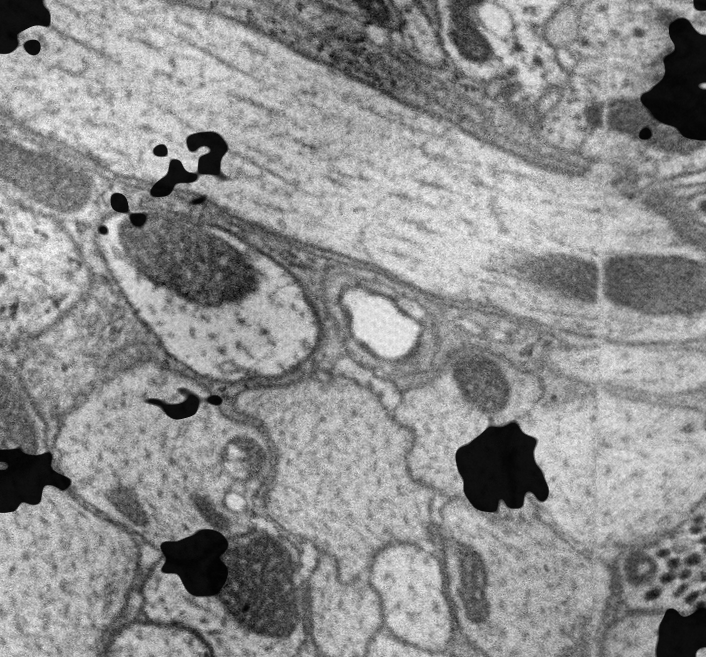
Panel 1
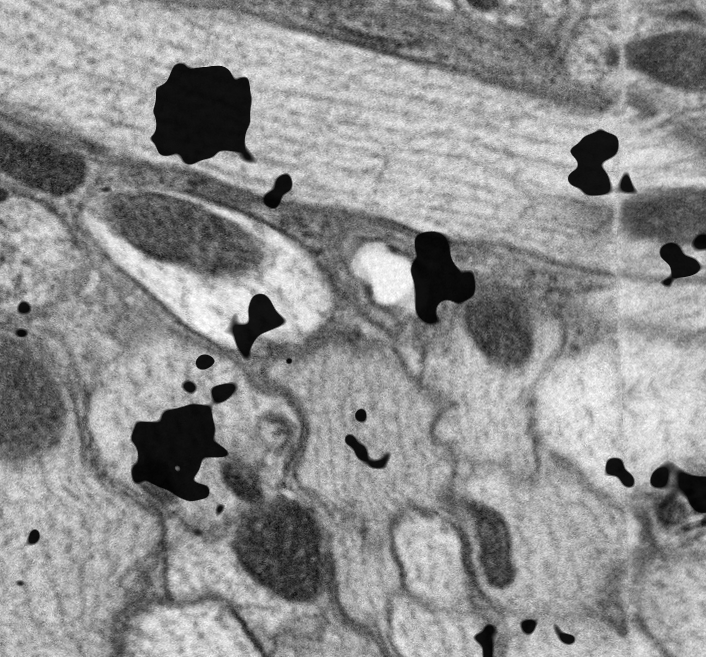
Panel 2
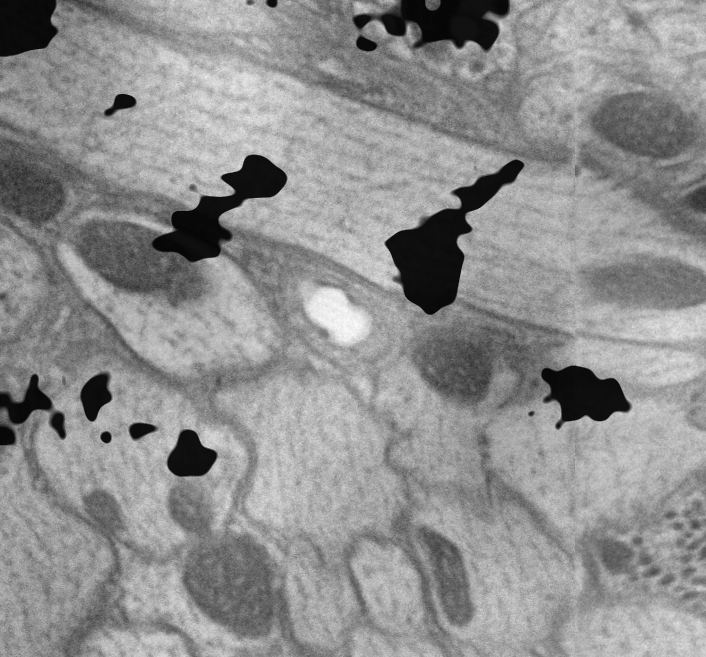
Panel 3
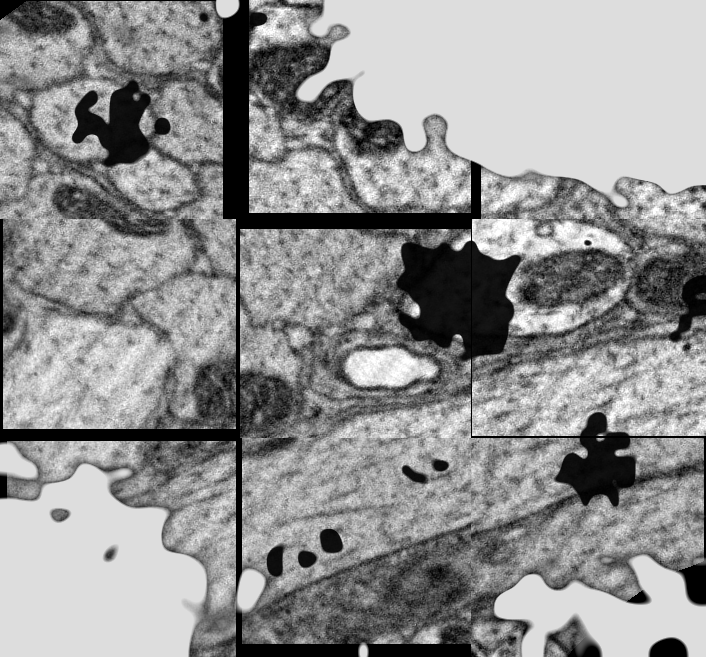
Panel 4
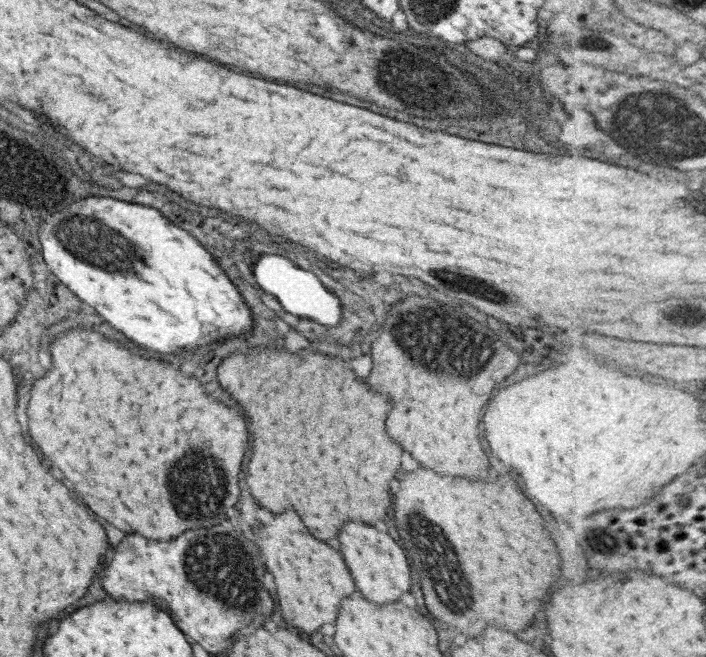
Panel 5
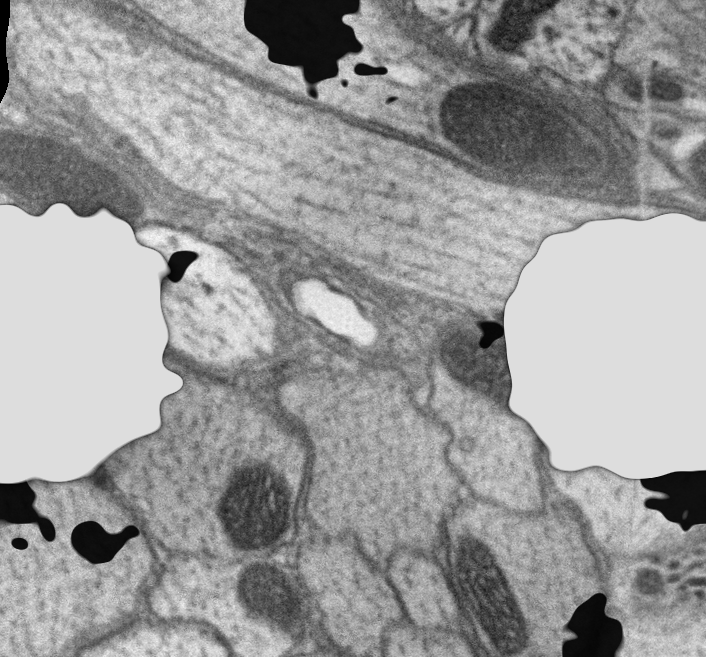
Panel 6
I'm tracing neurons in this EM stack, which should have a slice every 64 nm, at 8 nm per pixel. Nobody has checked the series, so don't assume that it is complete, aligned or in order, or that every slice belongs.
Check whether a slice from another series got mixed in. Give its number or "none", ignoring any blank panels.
none

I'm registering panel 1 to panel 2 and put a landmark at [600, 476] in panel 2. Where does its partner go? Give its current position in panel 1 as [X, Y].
[571, 519]

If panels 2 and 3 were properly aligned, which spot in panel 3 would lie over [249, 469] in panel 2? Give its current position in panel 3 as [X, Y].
[196, 505]

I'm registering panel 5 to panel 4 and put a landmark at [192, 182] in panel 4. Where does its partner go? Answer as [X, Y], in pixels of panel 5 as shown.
[348, 542]

